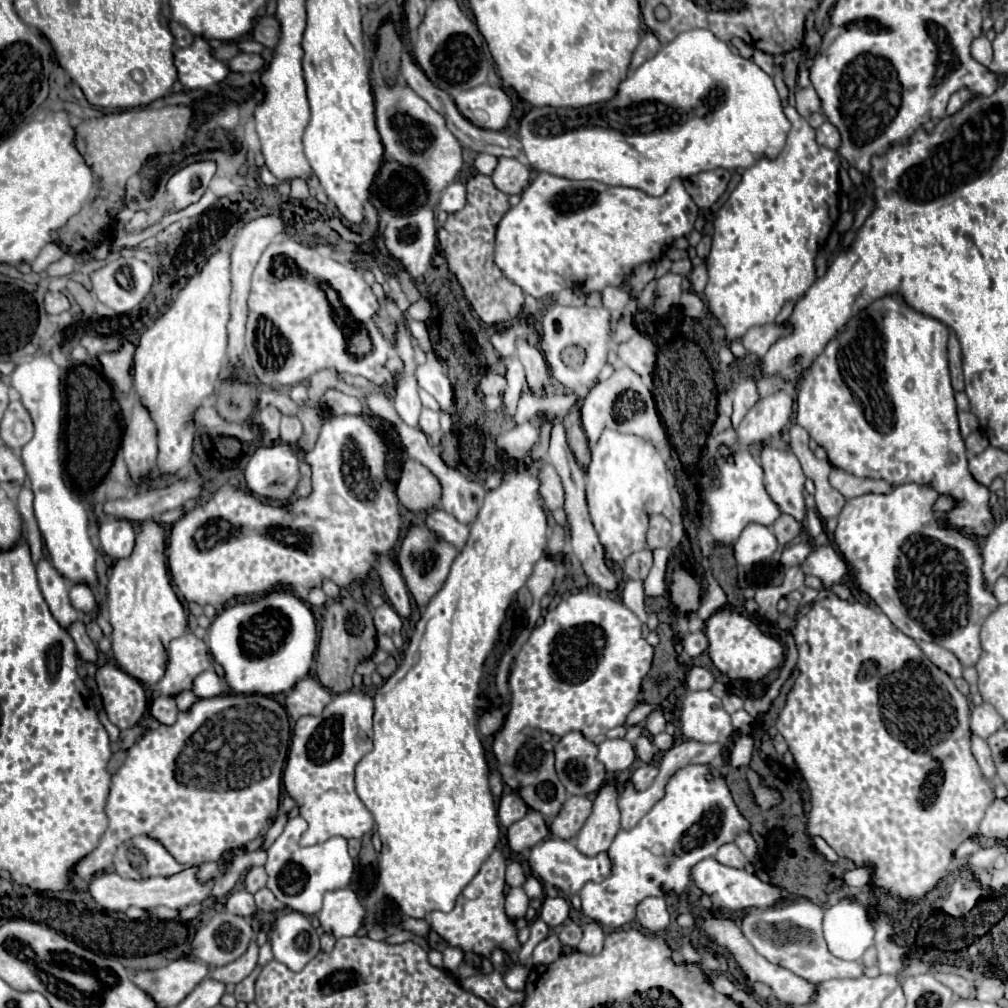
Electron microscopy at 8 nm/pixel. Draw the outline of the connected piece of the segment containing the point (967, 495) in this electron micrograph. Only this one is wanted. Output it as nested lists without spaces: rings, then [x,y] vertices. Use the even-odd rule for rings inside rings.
[[[884,295],[872,301],[846,323],[844,331],[840,331],[806,369],[798,391],[796,423],[828,451],[828,459],[834,467],[856,477],[884,479],[890,485],[932,483],[938,493],[956,499],[956,507],[948,513],[948,525],[968,535],[986,537],[990,533],[988,525],[992,523],[988,509],[990,491],[968,473],[966,447],[960,437],[954,389],[950,385],[946,343],[948,327],[912,309],[902,295]]]

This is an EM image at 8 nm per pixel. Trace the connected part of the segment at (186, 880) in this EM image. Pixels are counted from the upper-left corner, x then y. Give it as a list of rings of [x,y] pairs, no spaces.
[[[186,867],[176,875],[170,877],[148,877],[148,879],[124,879],[120,877],[116,871],[100,871],[92,877],[90,885],[88,885],[88,893],[92,895],[92,899],[102,905],[104,909],[110,911],[126,911],[128,907],[136,905],[142,909],[152,909],[152,907],[170,907],[170,909],[180,909],[186,905],[194,905],[200,903],[202,899],[206,899],[210,895],[214,887],[214,879],[208,881],[200,881],[198,879],[198,867]]]

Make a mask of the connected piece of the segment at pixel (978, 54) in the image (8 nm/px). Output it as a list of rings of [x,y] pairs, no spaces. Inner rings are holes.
[[[982,35],[982,37],[978,37],[974,43],[972,43],[972,57],[980,63],[980,65],[984,65],[984,67],[988,67],[990,65],[990,61],[992,61],[992,43]]]

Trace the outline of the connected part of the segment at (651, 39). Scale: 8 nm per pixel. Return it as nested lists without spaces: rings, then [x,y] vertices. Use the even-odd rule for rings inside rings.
[[[652,31],[644,33],[642,41],[638,43],[638,47],[636,47],[634,55],[632,55],[632,61],[630,61],[630,71],[638,69],[638,65],[642,65],[642,61],[648,61],[650,57],[654,57],[654,53],[658,53],[658,49],[660,49],[660,43],[658,43],[656,35],[654,35]]]

